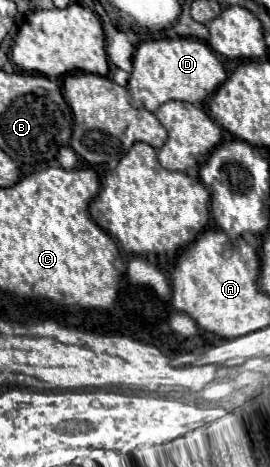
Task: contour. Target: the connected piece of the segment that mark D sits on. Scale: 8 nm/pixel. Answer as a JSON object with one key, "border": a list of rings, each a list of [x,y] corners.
{"border":[[[188,37],[158,39],[146,41],[136,49],[134,71],[128,81],[128,91],[132,95],[132,107],[156,113],[156,109],[166,101],[202,103],[220,87],[220,81],[224,81],[224,77],[226,71],[222,61],[206,43]]]}

